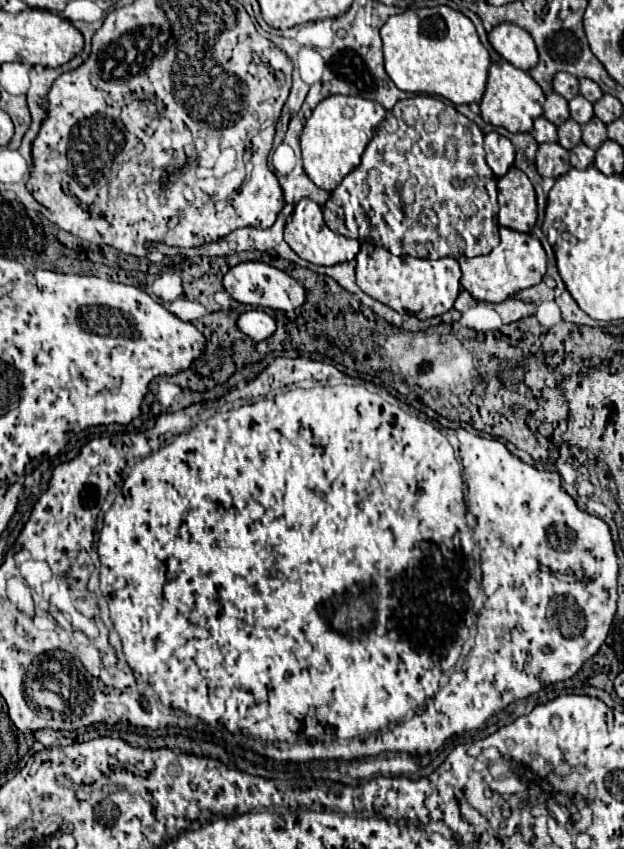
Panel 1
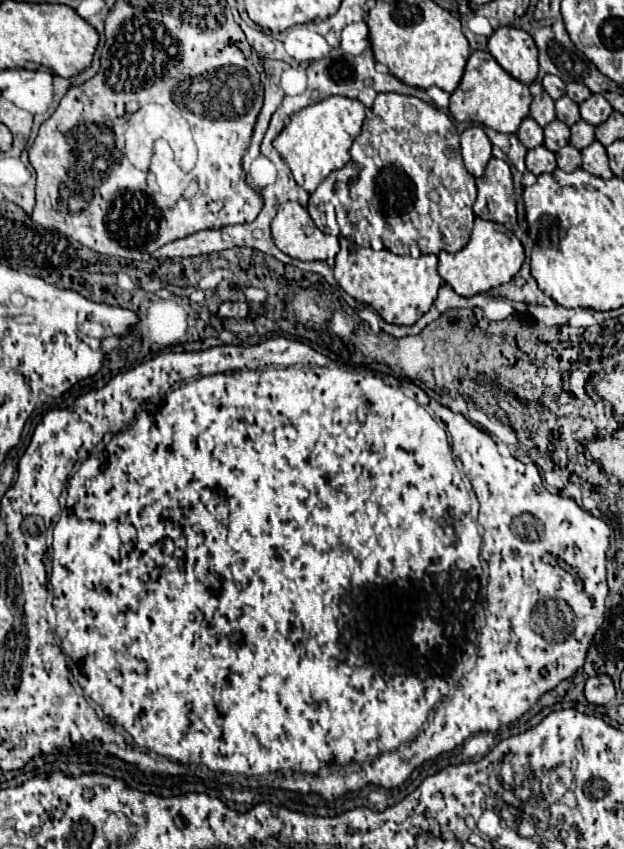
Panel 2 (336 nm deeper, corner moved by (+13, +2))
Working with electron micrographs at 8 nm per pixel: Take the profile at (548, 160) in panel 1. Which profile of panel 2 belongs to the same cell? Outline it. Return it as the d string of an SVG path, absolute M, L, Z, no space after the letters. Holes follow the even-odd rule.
M538 146L528 150L526 154L526 168L534 174L540 176L544 172L552 172L556 168L556 156L550 152L546 146Z

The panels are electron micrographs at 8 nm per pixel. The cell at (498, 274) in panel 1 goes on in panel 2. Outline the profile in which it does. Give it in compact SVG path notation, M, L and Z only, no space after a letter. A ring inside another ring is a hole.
M476 218L470 242L460 252L454 252L454 254L440 252L438 258L440 258L438 272L444 278L444 282L450 284L456 294L464 298L472 298L490 288L510 282L522 268L526 256L524 256L524 246L520 244L520 240L504 224Z

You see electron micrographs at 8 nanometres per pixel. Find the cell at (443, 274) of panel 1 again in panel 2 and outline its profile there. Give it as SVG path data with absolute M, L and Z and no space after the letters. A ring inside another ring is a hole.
M342 236L334 276L346 294L372 306L388 324L396 326L416 324L430 310L442 286L442 278L438 274L438 258L434 254L412 258L392 254L390 250L376 252L372 248L362 248Z

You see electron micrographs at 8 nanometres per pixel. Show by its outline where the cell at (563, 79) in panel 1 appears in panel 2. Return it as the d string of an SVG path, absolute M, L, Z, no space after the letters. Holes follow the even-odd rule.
M546 74L544 80L542 80L542 86L544 86L544 90L550 94L552 100L558 100L558 98L562 98L562 96L566 94L566 90L564 90L564 82L562 82L558 76Z

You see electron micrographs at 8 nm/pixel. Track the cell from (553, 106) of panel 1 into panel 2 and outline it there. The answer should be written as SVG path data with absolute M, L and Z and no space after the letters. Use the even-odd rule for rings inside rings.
M546 92L534 96L534 100L532 100L532 104L530 104L530 116L532 116L540 126L550 124L550 122L556 118L554 100L552 100Z

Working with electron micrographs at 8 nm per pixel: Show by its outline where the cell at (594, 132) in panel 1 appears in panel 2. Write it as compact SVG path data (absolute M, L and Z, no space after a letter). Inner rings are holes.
M578 120L574 126L572 126L572 136L570 136L570 144L578 150L586 148L588 144L594 142L594 126L584 122L584 120Z

